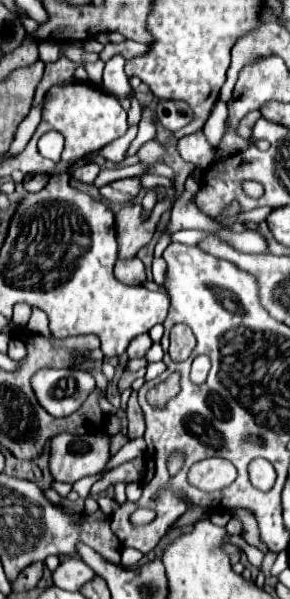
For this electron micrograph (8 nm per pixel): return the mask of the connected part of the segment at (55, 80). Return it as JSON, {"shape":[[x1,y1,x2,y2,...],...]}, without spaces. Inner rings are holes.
{"shape":[[61,55,55,63,47,63,47,65,45,65,45,75,43,75,43,79,41,79,39,87,37,87,35,103,33,103,33,105,41,103,41,99,45,97,45,93,47,93,53,85,59,85,59,83,71,79,71,77,73,77,73,71,75,71,77,67,79,67,79,63,69,61,65,55]]}

